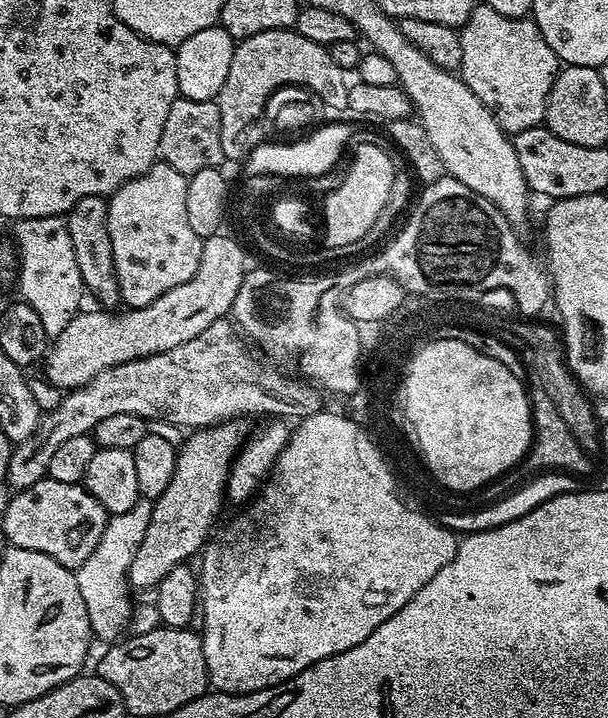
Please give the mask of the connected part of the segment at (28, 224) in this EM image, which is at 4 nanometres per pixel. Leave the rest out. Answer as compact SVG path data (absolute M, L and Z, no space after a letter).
M51 216L18 220L15 221L14 228L14 247L18 253L19 299L34 308L46 334L49 338L54 338L62 334L62 330L66 330L66 322L70 322L81 311L80 299L86 296L78 262L74 262L74 246L70 242L67 219L64 216Z

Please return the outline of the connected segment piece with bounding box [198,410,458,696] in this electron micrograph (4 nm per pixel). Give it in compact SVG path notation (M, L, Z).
M321 410L313 416L301 419L291 429L288 445L276 459L270 475L263 481L262 487L251 501L243 505L244 508L224 529L221 527L205 543L202 549L204 561L198 567L200 594L198 600L205 604L206 620L202 635L204 638L204 653L206 654L206 670L208 683L215 691L229 692L231 696L241 696L247 692L257 692L273 688L275 684L286 682L294 678L302 670L314 666L314 662L322 662L322 658L330 658L334 654L342 654L350 650L350 646L358 646L358 642L366 642L390 614L398 614L446 562L456 556L458 536L455 531L443 526L439 519L423 516L415 512L416 508L397 504L393 496L388 496L384 488L376 488L372 480L368 480L368 472L360 468L360 460L356 460L356 448L352 448L352 426L355 423L347 414L339 416L336 412Z

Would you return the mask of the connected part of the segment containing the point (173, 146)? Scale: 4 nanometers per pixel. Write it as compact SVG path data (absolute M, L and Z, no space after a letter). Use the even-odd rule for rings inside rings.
M176 99L174 106L170 106L170 114L166 114L166 126L162 126L159 159L186 177L198 174L198 170L220 168L225 163L222 118L215 100Z

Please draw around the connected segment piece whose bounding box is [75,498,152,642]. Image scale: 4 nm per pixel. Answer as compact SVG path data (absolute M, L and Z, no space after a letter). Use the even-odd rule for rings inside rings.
M142 498L130 511L123 512L121 516L111 515L98 546L94 548L90 557L86 558L86 562L75 571L78 590L81 591L87 614L90 616L92 633L97 639L104 639L104 642L119 637L130 618L132 604L128 572L138 545L146 534L146 526L150 526L151 513L152 501Z

